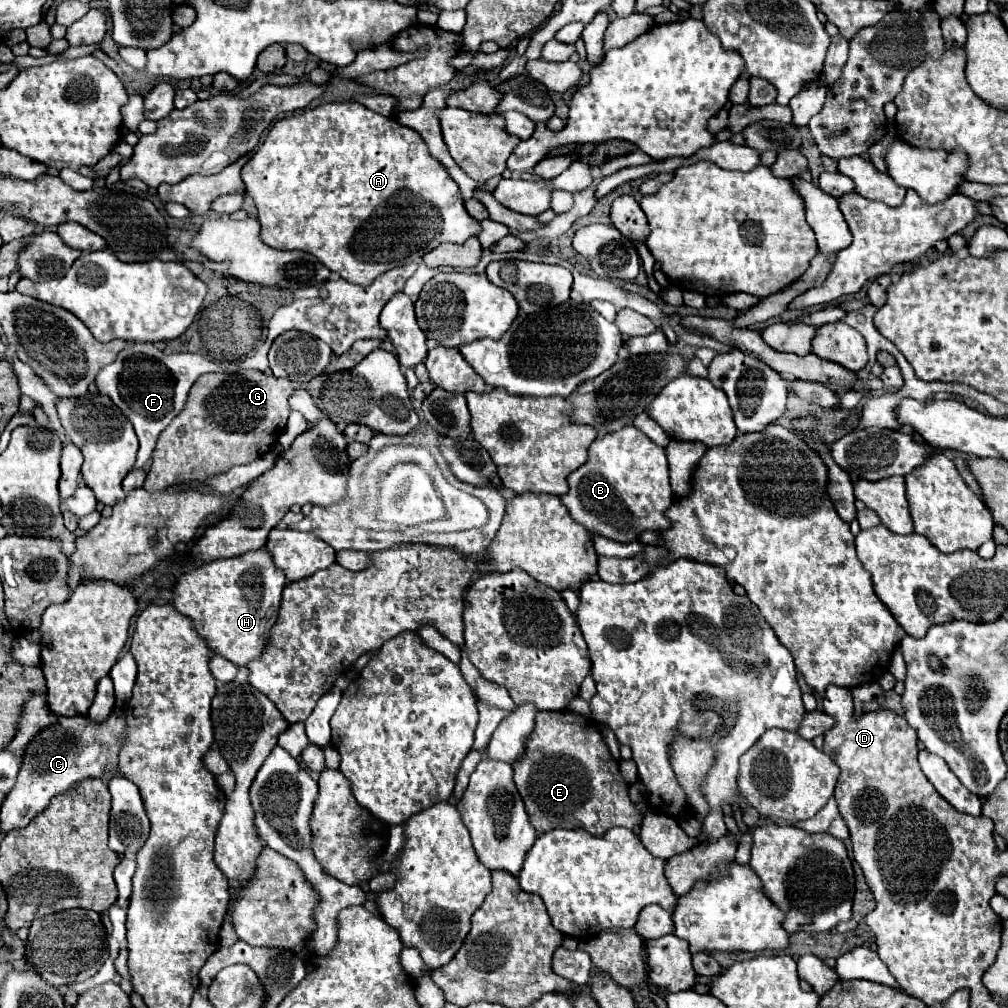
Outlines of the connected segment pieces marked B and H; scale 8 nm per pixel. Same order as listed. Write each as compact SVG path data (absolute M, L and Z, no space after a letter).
M636 426L596 438L588 450L588 462L568 476L568 484L570 490L560 500L570 516L606 538L632 542L644 530L658 532L670 526L664 512L672 506L674 494L668 480L666 450L650 442Z
M260 548L182 574L176 580L172 604L182 616L192 618L194 630L208 642L214 654L228 658L236 666L248 666L250 660L260 658L268 644L270 628L278 618L284 584L284 572L278 570L272 556Z

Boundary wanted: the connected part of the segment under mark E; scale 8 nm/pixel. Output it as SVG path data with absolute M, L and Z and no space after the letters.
M572 710L536 712L536 728L526 740L524 756L512 766L516 788L538 834L554 828L584 828L602 836L614 826L634 830L642 822L642 812L628 796L628 784L620 776L600 726Z

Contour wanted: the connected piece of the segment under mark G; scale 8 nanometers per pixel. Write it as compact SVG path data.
M240 370L236 374L204 374L200 376L186 400L184 410L178 414L176 420L160 434L150 472L144 482L144 490L158 492L166 490L170 486L178 486L180 482L202 482L206 484L208 478L216 474L228 472L236 464L248 464L266 452L270 452L270 446L278 442L278 436L282 434L290 406L288 398L294 392L294 384L286 378L276 378L272 374L260 372L260 370Z

